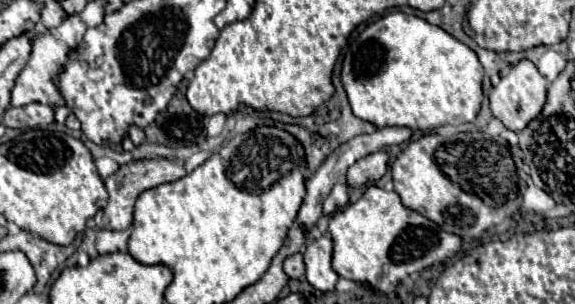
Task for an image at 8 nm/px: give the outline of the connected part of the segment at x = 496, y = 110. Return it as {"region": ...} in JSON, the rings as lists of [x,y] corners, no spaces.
{"region":[[[519,60],[511,70],[499,80],[499,84],[489,92],[491,112],[511,130],[523,130],[543,108],[547,100],[547,78],[539,74],[537,66],[529,60]]]}

